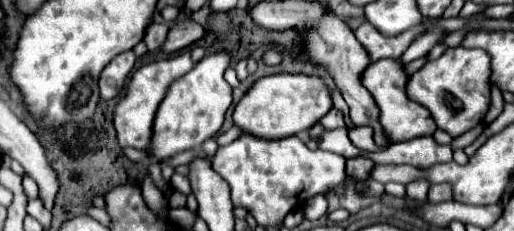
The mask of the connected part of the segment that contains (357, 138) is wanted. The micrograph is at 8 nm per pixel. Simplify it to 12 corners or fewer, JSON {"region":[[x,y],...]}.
{"region":[[353,126],[348,135],[357,148],[367,152],[388,147],[375,144],[369,126]]}

